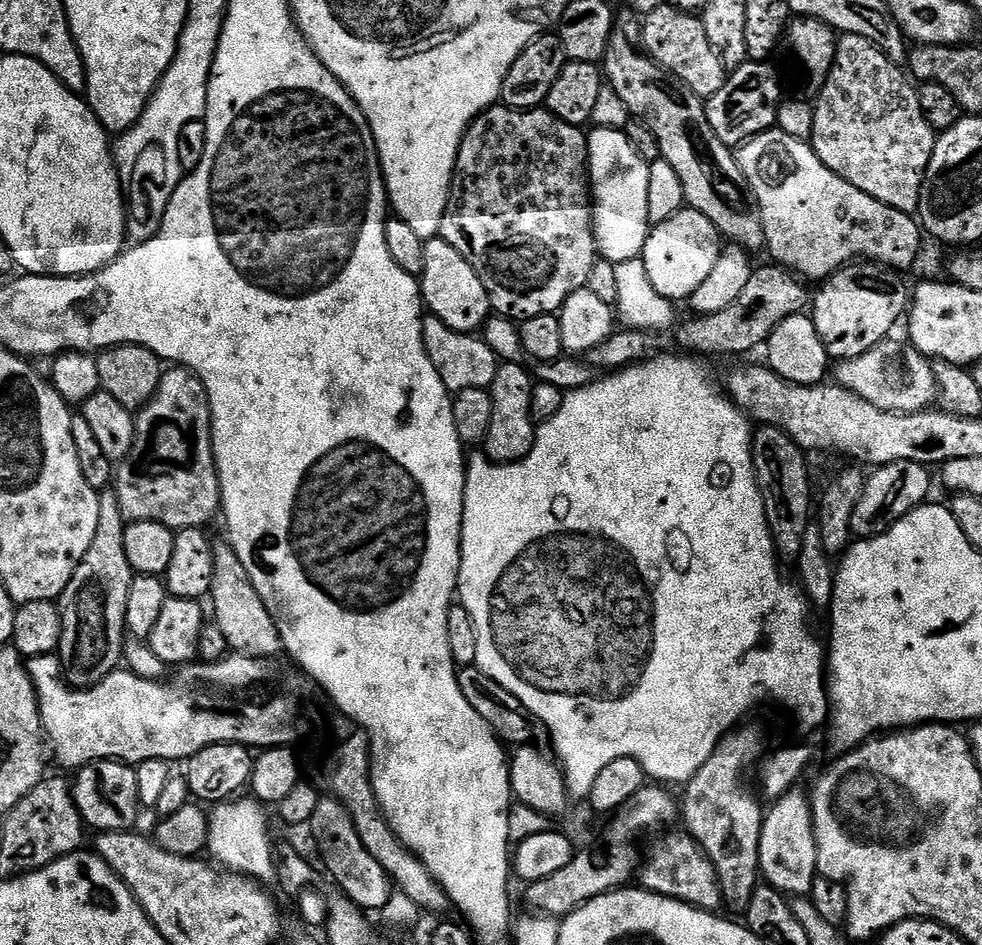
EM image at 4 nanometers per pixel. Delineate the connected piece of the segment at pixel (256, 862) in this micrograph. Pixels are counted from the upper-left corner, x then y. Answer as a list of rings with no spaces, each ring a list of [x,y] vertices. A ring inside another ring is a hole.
[[[229,798],[223,802],[217,803],[215,807],[213,807],[216,809],[214,810],[211,809],[211,812],[208,818],[208,846],[207,846],[206,852],[207,852],[207,855],[210,854],[213,856],[213,858],[211,857],[211,859],[215,861],[215,863],[219,865],[221,869],[227,870],[229,873],[232,873],[232,874],[239,874],[242,876],[249,877],[257,882],[265,882],[264,880],[270,879],[271,876],[273,879],[273,877],[275,877],[278,872],[278,860],[277,860],[277,857],[274,855],[274,848],[272,852],[272,836],[270,833],[268,833],[268,816],[266,813],[264,813],[267,811],[266,811],[265,805],[257,802],[255,799],[252,799],[252,798],[247,798],[248,800],[240,800],[240,799],[241,798]]]

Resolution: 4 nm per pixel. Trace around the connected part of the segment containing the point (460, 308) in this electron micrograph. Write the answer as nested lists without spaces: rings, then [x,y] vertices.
[[[425,240],[424,254],[426,266],[418,279],[427,311],[454,330],[479,333],[493,315],[492,303],[486,286],[482,286],[482,278],[478,278],[470,262],[466,262],[466,258],[462,258],[462,254],[458,254],[458,250],[454,250],[454,246],[444,240]]]

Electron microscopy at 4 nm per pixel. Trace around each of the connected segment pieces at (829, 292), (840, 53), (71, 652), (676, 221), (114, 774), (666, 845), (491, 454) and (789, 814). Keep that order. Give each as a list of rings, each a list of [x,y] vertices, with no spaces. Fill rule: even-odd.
[[[853,262],[829,276],[819,285],[820,293],[815,293],[810,304],[810,315],[818,330],[818,338],[822,338],[822,346],[826,346],[829,357],[839,362],[858,358],[858,354],[866,354],[874,346],[893,335],[892,327],[901,320],[910,308],[910,288],[904,285],[899,271],[884,267],[883,264],[871,262]]]
[[[858,34],[841,35],[836,42],[830,78],[826,78],[814,100],[814,134],[810,141],[818,158],[834,170],[834,174],[858,186],[858,190],[870,194],[870,198],[878,198],[878,202],[909,214],[919,209],[924,175],[930,166],[937,138],[937,133],[933,132],[930,122],[926,122],[922,114],[922,106],[918,106],[918,91],[914,84],[912,88],[911,83],[913,81],[906,75],[905,69],[886,58],[874,42],[858,38]]]
[[[115,491],[99,493],[98,530],[74,578],[60,595],[62,638],[58,655],[62,675],[73,688],[92,688],[121,667],[126,639],[126,598],[134,575],[126,558],[126,521]]]
[[[685,206],[681,212],[674,214],[674,218],[666,218],[666,222],[655,225],[649,231],[642,253],[646,278],[650,278],[654,290],[658,290],[662,298],[673,302],[687,301],[694,290],[706,282],[710,270],[714,270],[714,262],[718,262],[721,247],[721,237],[710,218]]]
[[[93,760],[92,763],[84,765],[75,773],[76,781],[71,781],[72,800],[76,804],[76,810],[80,819],[84,821],[89,829],[96,828],[97,833],[101,832],[126,832],[137,827],[136,819],[142,812],[142,805],[139,798],[138,778],[136,768],[131,764],[119,760]]]
[[[665,831],[660,834],[665,836],[655,837],[657,840],[653,842],[652,849],[646,852],[638,869],[639,887],[645,892],[653,892],[659,896],[680,900],[683,904],[701,908],[703,912],[715,913],[719,909],[716,907],[721,907],[722,904],[716,871],[708,861],[704,849],[688,835],[687,831],[679,831]]]
[[[504,362],[497,367],[491,386],[494,415],[490,421],[490,434],[486,434],[482,445],[483,455],[493,464],[513,464],[525,460],[536,441],[537,425],[530,414],[530,398],[534,376],[524,369],[520,362]]]
[[[789,790],[785,792],[783,796],[779,797],[779,799],[773,803],[776,805],[774,805],[772,809],[770,807],[767,809],[764,825],[762,826],[762,834],[760,835],[760,875],[766,881],[767,887],[775,888],[777,892],[783,892],[792,898],[804,898],[811,893],[812,884],[816,881],[818,875],[816,871],[816,835],[812,829],[812,809],[810,807],[809,797],[805,795],[805,793],[803,796],[802,793],[796,791],[797,790]]]

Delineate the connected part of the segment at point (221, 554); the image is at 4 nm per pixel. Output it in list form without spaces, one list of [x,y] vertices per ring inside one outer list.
[[[227,542],[213,543],[214,550],[214,578],[212,579],[212,590],[210,601],[210,612],[214,615],[214,622],[218,630],[222,630],[226,637],[229,649],[233,653],[242,656],[251,656],[254,660],[271,661],[271,656],[281,655],[282,645],[278,626],[266,610],[258,590],[254,590],[254,582],[250,582],[250,574],[246,574],[246,566],[242,566],[242,558]]]

